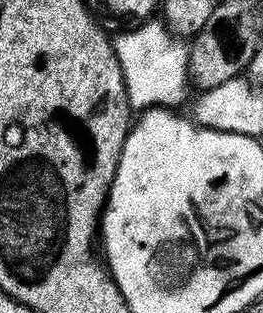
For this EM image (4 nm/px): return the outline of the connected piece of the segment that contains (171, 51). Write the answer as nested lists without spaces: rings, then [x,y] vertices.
[[[147,19],[136,25],[139,25],[136,29],[125,30],[113,41],[132,110],[179,107],[175,105],[186,99],[187,89],[189,90],[188,46],[182,40],[176,39],[162,20]]]

